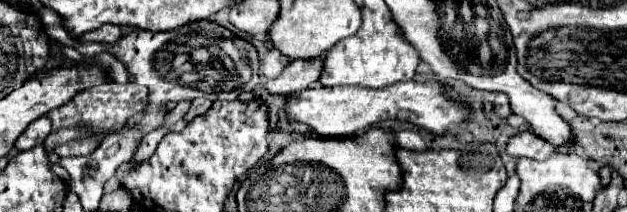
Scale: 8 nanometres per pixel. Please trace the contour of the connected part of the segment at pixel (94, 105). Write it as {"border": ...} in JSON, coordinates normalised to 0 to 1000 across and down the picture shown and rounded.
{"border":[[[174,373],[167,401],[129,429],[107,495],[100,495],[94,514],[83,514],[75,547],[83,571],[85,618],[93,618],[96,604],[116,599],[116,590],[139,590],[139,599],[145,599],[148,637],[139,646],[139,656],[129,656],[129,665],[113,665],[113,675],[89,693],[88,722],[94,741],[123,741],[115,731],[139,731],[139,722],[145,722],[155,693],[155,665],[158,665],[161,627],[193,608],[206,571],[209,542],[215,542],[215,533],[222,533],[222,524],[228,524],[234,505],[234,476],[238,476],[238,429],[231,410],[215,401],[209,373],[203,382],[203,401],[190,401],[180,373]]]}

